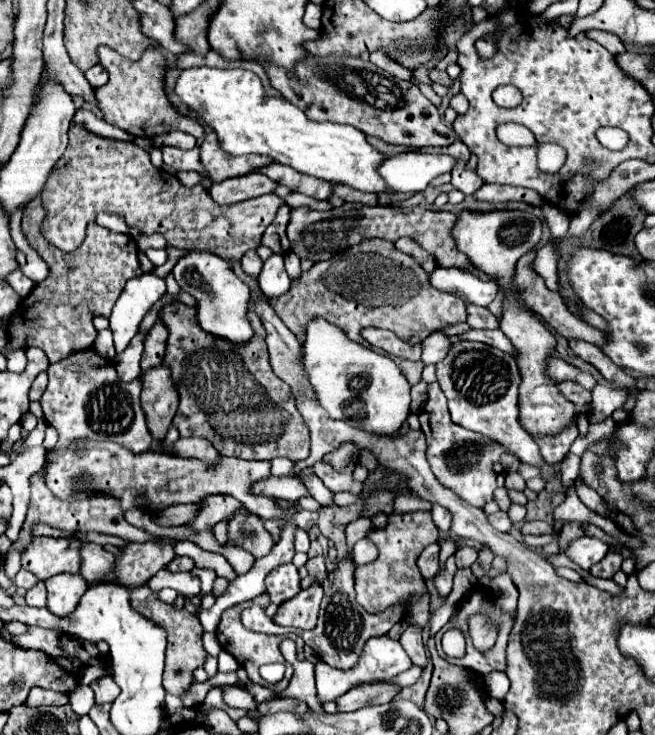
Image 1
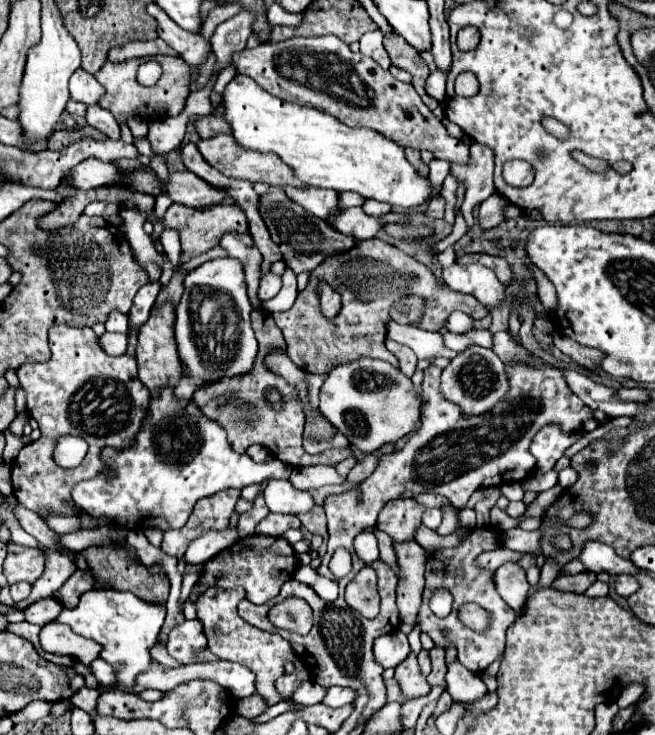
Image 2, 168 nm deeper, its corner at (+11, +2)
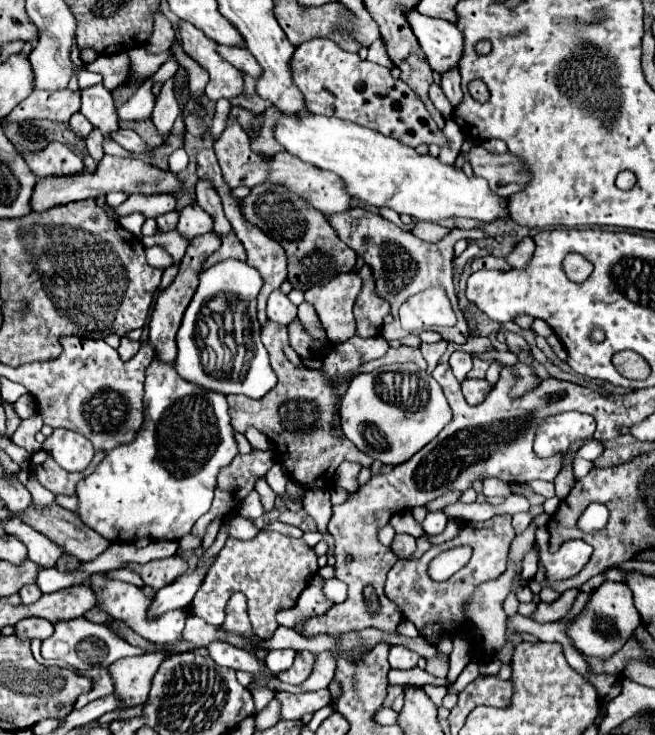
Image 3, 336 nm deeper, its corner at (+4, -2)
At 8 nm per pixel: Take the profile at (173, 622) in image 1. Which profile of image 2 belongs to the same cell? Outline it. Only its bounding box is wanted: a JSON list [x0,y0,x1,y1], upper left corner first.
[83,545,169,605]

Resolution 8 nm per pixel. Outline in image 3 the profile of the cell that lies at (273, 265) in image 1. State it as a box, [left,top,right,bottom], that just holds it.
[268,289,296,325]

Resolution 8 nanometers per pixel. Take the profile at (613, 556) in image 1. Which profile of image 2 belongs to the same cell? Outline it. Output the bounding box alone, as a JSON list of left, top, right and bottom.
[553,571,597,593]

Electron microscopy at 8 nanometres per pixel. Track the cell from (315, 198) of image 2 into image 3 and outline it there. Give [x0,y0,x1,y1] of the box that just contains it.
[328,209,478,345]

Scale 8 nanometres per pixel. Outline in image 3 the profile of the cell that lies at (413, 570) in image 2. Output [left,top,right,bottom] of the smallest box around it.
[390,535,416,559]

